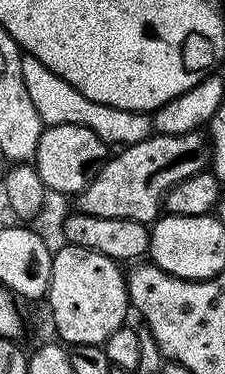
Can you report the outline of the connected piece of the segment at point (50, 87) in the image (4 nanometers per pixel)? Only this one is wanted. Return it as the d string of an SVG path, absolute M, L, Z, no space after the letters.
M25 53L22 57L22 80L26 83L26 92L30 95L30 100L45 126L58 124L85 126L112 148L133 146L146 140L153 133L152 119L145 111L114 108L110 104L98 104L82 96L78 88L66 84L62 76L54 76L54 72L50 72L50 68L42 64L42 60L38 60L30 53Z

